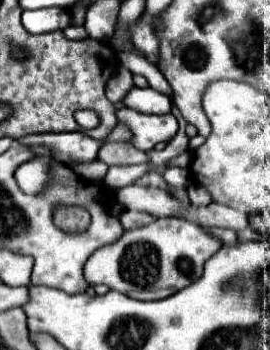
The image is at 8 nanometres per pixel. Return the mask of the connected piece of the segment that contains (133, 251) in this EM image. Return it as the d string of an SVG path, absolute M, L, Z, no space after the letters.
M160 217L146 227L126 231L122 241L98 249L86 261L84 275L88 283L104 283L110 289L126 293L134 299L144 299L146 293L158 289L174 293L196 283L204 271L206 259L210 259L220 247L222 243L198 225L178 217Z

